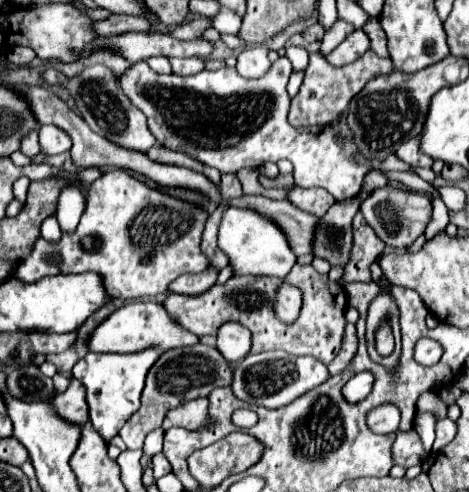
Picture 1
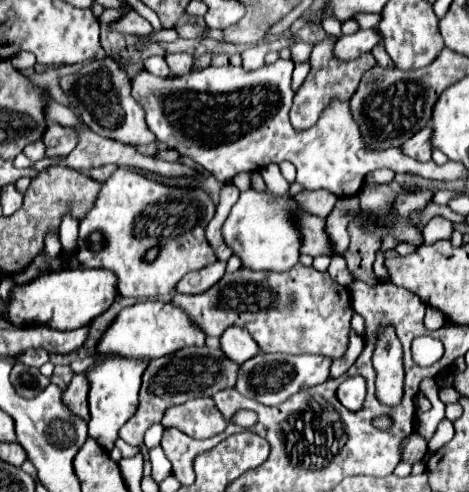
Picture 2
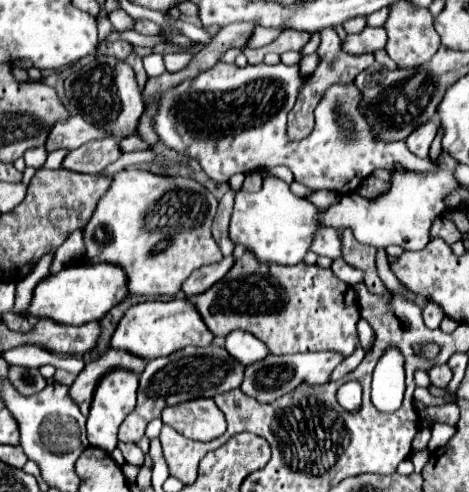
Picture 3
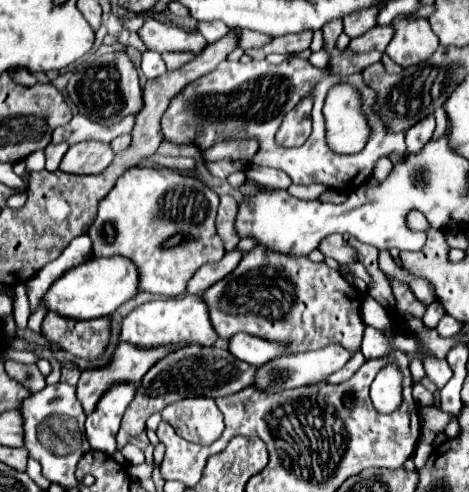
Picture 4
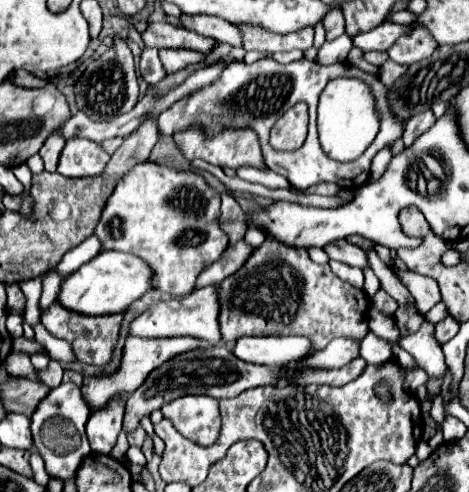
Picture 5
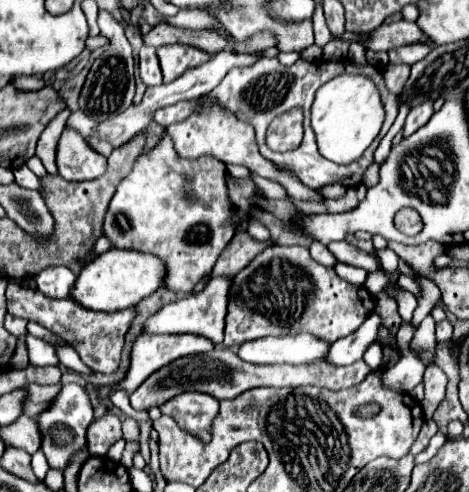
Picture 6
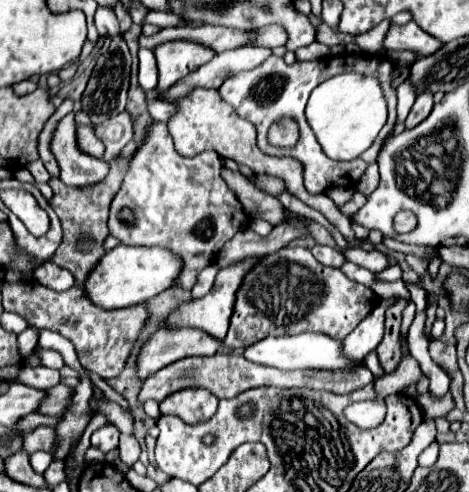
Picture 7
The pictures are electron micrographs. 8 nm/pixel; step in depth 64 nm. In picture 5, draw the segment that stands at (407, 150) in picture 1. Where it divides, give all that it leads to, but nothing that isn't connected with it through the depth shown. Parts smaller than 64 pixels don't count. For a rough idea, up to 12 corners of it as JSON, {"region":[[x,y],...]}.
{"region":[[432,110],[412,116],[404,124],[404,146],[426,132],[434,122]]}

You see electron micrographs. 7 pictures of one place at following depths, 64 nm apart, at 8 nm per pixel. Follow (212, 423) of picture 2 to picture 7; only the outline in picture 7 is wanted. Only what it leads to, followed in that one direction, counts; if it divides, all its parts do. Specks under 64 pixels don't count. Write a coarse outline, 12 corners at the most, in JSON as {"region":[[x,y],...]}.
{"region":[[184,388],[160,402],[160,414],[186,424],[208,420],[218,398],[206,388]]}

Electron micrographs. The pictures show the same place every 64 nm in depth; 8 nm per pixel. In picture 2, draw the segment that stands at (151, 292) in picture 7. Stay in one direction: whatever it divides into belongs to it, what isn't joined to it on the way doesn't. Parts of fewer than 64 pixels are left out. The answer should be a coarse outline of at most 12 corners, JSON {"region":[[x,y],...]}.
{"region":[[64,268],[16,286],[14,326],[74,330],[116,298],[116,274]]}

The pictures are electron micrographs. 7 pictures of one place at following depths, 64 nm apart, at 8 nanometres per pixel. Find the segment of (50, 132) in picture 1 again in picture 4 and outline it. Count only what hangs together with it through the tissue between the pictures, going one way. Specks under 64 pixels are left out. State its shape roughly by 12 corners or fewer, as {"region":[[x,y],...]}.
{"region":[[76,114],[52,134],[52,142],[110,142],[130,134],[136,116],[102,126]]}

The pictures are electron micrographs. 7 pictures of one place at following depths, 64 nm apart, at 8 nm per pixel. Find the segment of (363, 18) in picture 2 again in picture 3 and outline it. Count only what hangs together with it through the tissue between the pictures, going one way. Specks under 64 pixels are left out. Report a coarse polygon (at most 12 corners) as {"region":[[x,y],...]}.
{"region":[[390,6],[367,16],[367,26],[383,27],[390,14]]}

